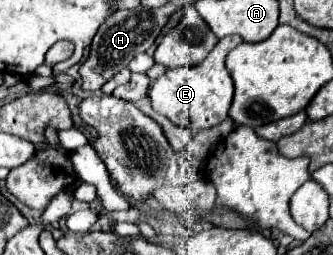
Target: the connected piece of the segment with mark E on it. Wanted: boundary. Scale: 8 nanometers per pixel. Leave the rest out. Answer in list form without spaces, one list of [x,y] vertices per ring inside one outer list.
[[[228,35],[216,43],[216,47],[200,65],[166,69],[166,73],[160,75],[150,87],[150,101],[154,111],[168,117],[178,127],[188,127],[192,133],[220,125],[228,117],[232,103],[232,77],[224,67],[224,59],[228,51],[240,43],[242,39],[238,35]]]

